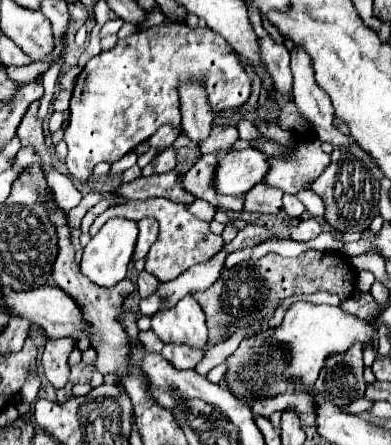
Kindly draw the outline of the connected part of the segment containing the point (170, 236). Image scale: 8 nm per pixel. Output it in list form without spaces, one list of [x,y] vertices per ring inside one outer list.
[[[149,198],[149,200],[133,200],[133,204],[119,204],[119,206],[111,206],[109,210],[105,210],[103,214],[99,214],[91,226],[91,236],[95,236],[101,226],[109,220],[109,218],[133,218],[133,220],[141,220],[147,216],[153,216],[159,222],[159,238],[157,238],[157,252],[149,252],[145,258],[145,270],[149,274],[153,274],[159,282],[169,282],[173,278],[177,278],[181,272],[185,272],[189,266],[193,264],[201,264],[201,262],[209,262],[213,256],[217,256],[223,248],[223,238],[215,236],[209,230],[209,222],[203,222],[199,218],[195,218],[185,206],[175,204],[171,200],[165,198]]]

